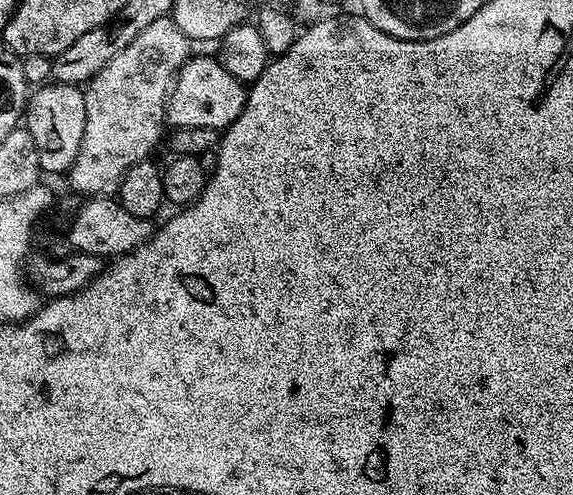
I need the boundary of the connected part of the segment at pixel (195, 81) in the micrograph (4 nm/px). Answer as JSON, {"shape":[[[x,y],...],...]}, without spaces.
{"shape":[[[189,56],[172,83],[172,91],[168,94],[166,121],[172,129],[186,127],[210,127],[223,131],[242,115],[244,104],[248,98],[245,82],[234,79],[226,67],[215,57]]]}

